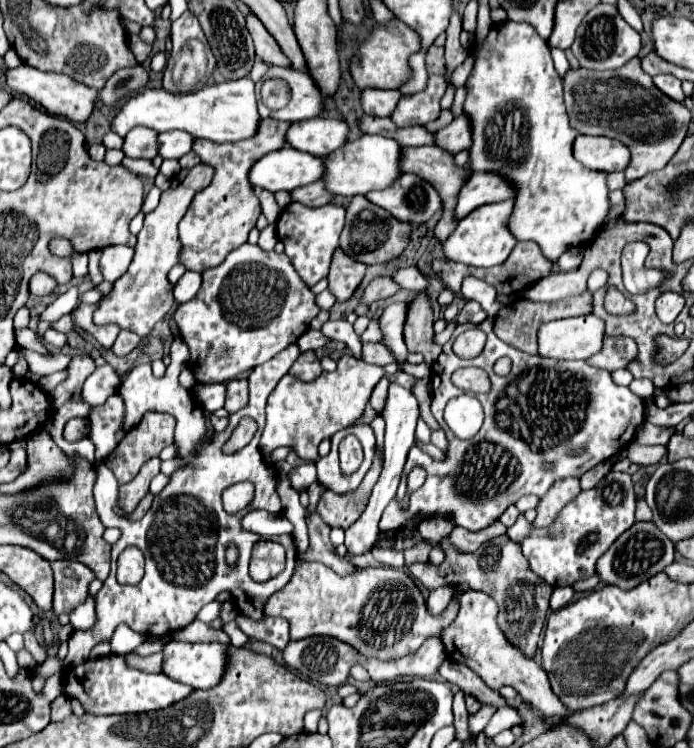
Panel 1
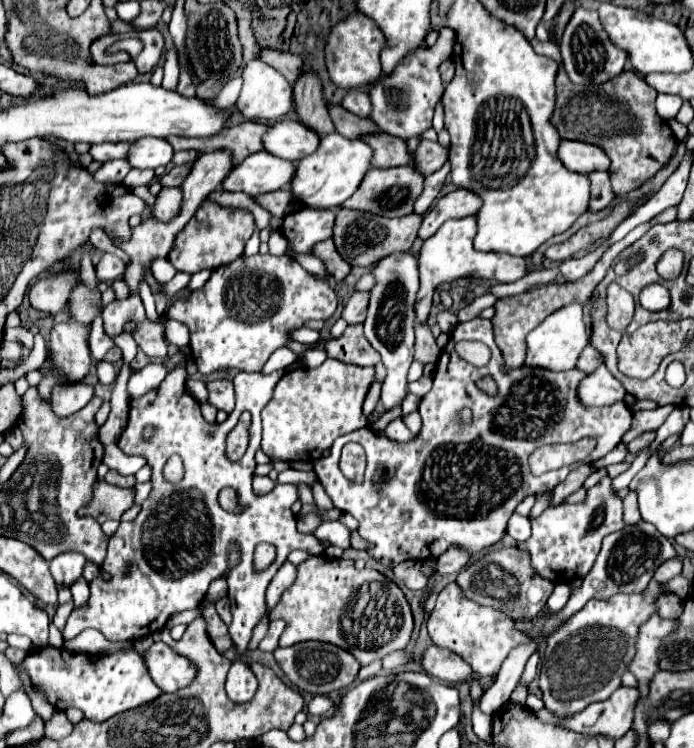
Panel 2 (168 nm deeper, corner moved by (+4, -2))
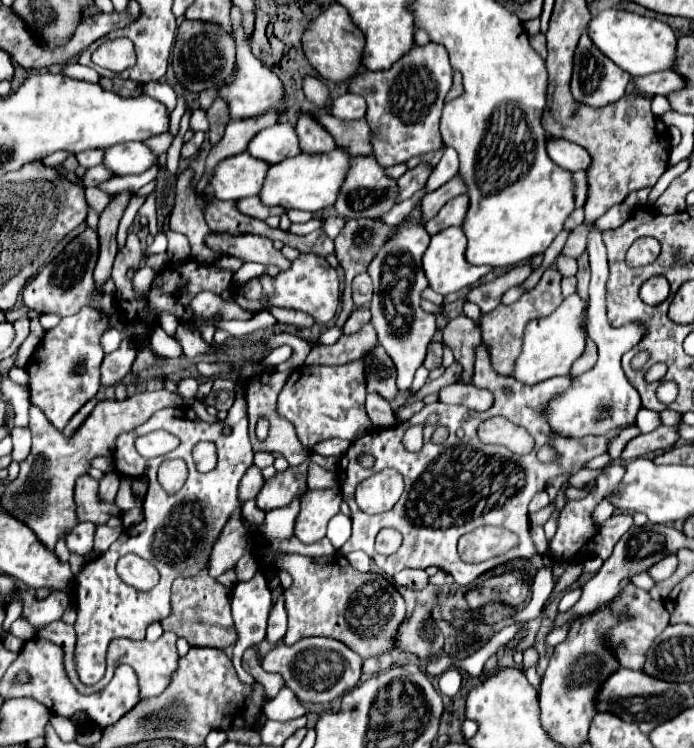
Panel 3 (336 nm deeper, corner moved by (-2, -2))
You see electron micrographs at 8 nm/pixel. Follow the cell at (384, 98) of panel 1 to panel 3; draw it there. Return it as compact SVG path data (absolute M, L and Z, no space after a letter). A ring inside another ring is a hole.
M344 93L330 103L330 115L344 119L344 121L362 119L366 115L366 103L362 97L354 93Z

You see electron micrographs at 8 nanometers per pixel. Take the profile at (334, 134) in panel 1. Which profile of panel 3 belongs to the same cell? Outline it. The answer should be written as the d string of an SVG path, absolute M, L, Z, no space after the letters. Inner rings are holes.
M276 123L262 129L246 147L246 153L266 163L280 163L300 153L298 135L290 123Z

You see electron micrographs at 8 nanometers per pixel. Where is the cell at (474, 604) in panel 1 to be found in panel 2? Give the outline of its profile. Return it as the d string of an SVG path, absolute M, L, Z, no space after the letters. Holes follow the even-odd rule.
M448 583L436 601L436 607L428 619L428 633L434 645L444 647L456 655L460 655L466 663L472 665L476 677L494 679L500 671L500 663L508 657L508 651L516 647L516 643L530 643L532 637L516 627L516 623L496 611L492 607L482 607L464 599L464 591L460 591L458 583Z

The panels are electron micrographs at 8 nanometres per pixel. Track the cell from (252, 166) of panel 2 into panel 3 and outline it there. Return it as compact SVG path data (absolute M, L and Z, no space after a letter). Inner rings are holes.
M238 153L214 167L208 185L218 199L238 201L260 193L266 171L266 161L252 159L248 153Z

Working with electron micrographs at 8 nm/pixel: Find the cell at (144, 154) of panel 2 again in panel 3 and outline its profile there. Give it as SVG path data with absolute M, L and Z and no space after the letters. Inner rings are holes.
M122 143L118 147L108 147L104 149L102 161L112 175L144 173L154 163L158 163L158 157L144 143Z

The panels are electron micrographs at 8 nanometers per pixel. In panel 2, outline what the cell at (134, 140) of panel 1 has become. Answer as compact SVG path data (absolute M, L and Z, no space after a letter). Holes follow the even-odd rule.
M98 143L98 145L92 145L90 155L102 163L110 159L126 159L130 145L132 143Z

